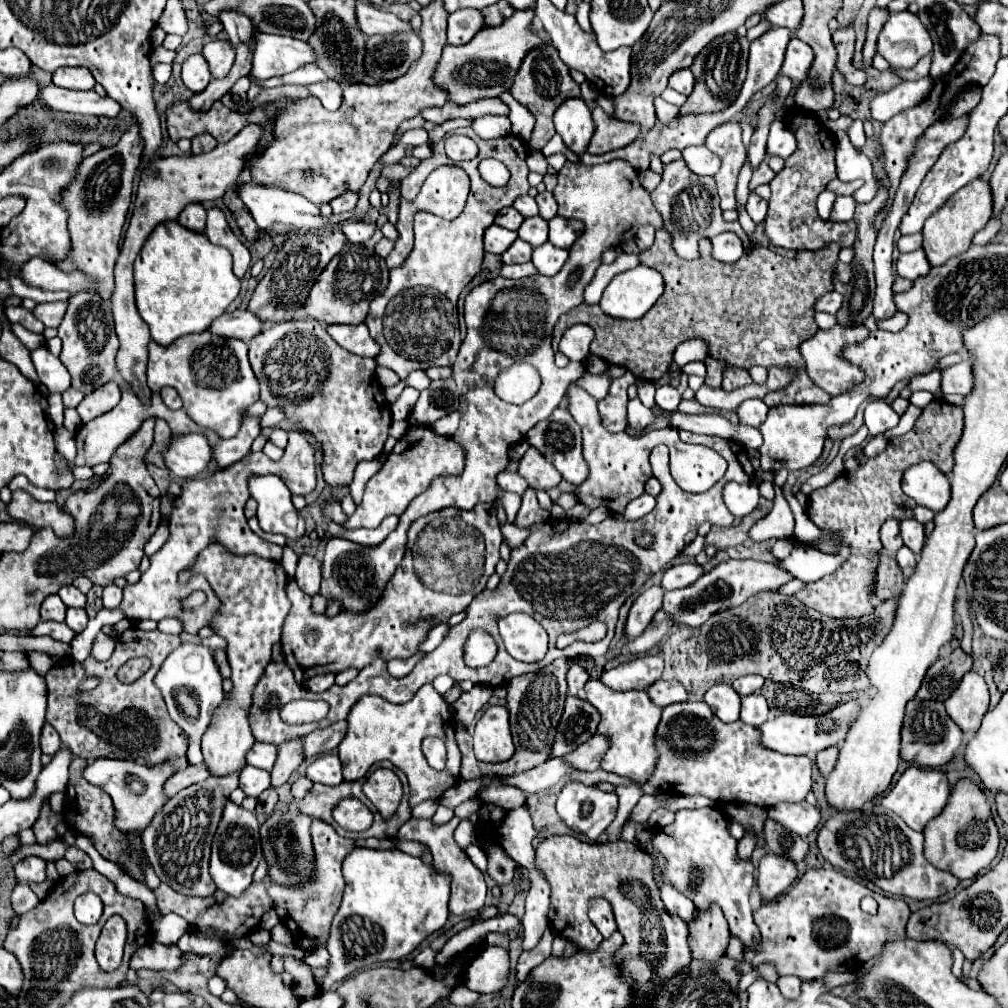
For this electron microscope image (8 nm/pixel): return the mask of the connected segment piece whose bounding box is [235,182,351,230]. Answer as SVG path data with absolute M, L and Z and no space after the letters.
M243 182L243 184L239 184L239 186L237 186L237 190L235 190L235 192L237 192L237 196L243 200L243 204L247 206L247 210L251 212L253 220L257 222L257 226L259 226L259 228L263 228L263 230L267 230L273 222L291 224L291 226L295 226L295 228L311 228L311 226L323 226L323 224L341 222L341 220L345 220L345 218L349 218L349 216L351 216L351 212L349 212L349 214L345 214L345 216L329 216L329 218L321 218L319 210L317 210L317 208L313 208L313 204L311 204L309 200L303 200L303 196L299 196L299 194L283 192L281 188L267 188L267 186L257 186L257 184L251 184L251 182Z

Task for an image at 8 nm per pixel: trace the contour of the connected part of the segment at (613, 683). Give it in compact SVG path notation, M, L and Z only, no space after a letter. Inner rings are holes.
M635 658L617 668L611 668L601 674L601 682L611 686L613 690L645 690L649 684L661 678L663 672L663 658Z

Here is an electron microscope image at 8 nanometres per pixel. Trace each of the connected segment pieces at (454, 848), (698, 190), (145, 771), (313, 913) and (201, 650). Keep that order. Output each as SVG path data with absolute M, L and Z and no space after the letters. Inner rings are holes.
M453 816L447 824L435 826L431 820L417 820L411 818L399 828L399 840L421 840L429 844L431 854L433 854L433 866L437 872L447 872L451 876L451 898L449 898L449 912L451 914L465 914L469 910L481 910L485 904L485 894L487 894L487 884L483 878L483 872L467 858L467 854L455 844L453 840L453 830L457 828L459 818Z
M683 158L675 160L675 162L669 162L669 164L663 164L663 180L651 192L651 198L653 198L655 206L659 208L659 212L663 214L665 230L671 232L673 244L675 244L675 252L681 258L693 260L697 256L697 242L701 238L713 238L719 232L725 231L735 232L742 240L743 246L745 246L745 252L747 254L751 252L753 244L751 244L749 236L739 222L723 222L715 180L711 176L697 176L697 174L693 174L687 168L687 164L685 164Z
M97 758L93 762L87 762L87 766L83 768L83 778L99 788L103 788L115 806L115 816L117 816L117 826L123 832L129 830L143 830L147 828L147 824L151 822L151 818L163 808L163 804L167 802L167 798L163 796L163 784L165 780L171 776L171 772L175 772L175 768L167 762L167 764L159 764L159 766L143 766L131 760L111 760L111 758Z
M313 820L311 824L311 836L313 836L313 844L315 844L315 880L311 884L307 884L307 888L283 888L279 884L269 884L267 888L267 894L269 898L273 900L273 908L281 920L283 926L289 928L289 932L293 934L295 938L295 944L303 950L311 950L315 946L325 946L327 944L327 938L329 938L329 930L331 930L331 922L339 910L339 904L341 904L341 896L345 888L345 878L343 872L341 872L341 864L345 860L345 856L355 848L355 840L351 838L341 838L333 826L325 824L323 820Z
M181 644L179 648L175 648L167 658L165 662L161 664L157 676L155 676L155 686L161 690L165 702L167 702L167 708L169 708L169 714L171 718L189 734L191 738L191 744L189 744L189 762L191 764L201 764L203 756L201 756L201 748L199 748L199 742L201 742L201 736L203 732L207 730L209 722L211 722L211 716L213 716L213 710L223 702L223 676L215 664L215 658L213 658L213 652L207 648L207 646L197 646L197 644ZM175 690L189 690L189 692L195 692L195 698L197 698L197 704L199 704L199 716L197 718L191 718L191 716L185 716L181 706L177 704L175 700Z

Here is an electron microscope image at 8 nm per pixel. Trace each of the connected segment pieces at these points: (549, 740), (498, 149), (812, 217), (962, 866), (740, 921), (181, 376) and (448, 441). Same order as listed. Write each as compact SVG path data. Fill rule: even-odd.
M557 658L555 662L547 664L545 668L537 670L537 672L521 674L507 684L507 708L511 714L511 734L513 734L513 744L515 744L515 754L511 756L511 760L495 763L479 762L473 754L471 734L467 730L455 732L459 750L463 754L461 778L475 780L475 778L489 776L489 774L501 774L501 776L521 774L521 772L527 772L527 770L543 764L551 756L551 748L553 748L555 734L557 734L557 724L563 714L565 698L567 698L569 666L571 666L569 658Z
M475 136L475 142L479 146L477 158L471 162L459 164L471 178L471 192L469 192L465 210L455 220L443 220L423 210L415 214L413 252L407 256L403 266L391 270L387 290L383 292L383 296L377 296L371 302L369 316L365 320L365 324L369 326L371 338L381 346L379 356L375 356L377 366L391 368L393 372L399 374L401 380L405 380L413 372L413 364L415 364L415 370L427 370L431 364L451 366L455 362L455 356L461 344L457 336L459 322L457 322L457 316L443 316L443 300L445 302L457 300L461 290L481 270L483 232L487 226L493 224L497 212L505 206L511 206L517 196L527 194L529 190L529 182L527 182L529 168L525 164L529 148L523 140L519 140L517 136L503 136L495 140L481 140ZM483 158L501 160L511 170L511 180L507 182L507 186L493 188L481 180L477 172L477 164ZM385 308L387 308L387 320L383 320ZM385 336L387 340L391 340L391 346L385 340Z
M793 114L785 124L791 126L797 138L797 150L785 160L785 168L771 180L771 198L769 212L765 218L765 236L773 246L787 250L819 250L823 244L837 242L841 248L847 248L855 240L855 222L829 222L817 214L817 196L825 186L837 178L835 172L835 138L821 126L809 126L809 122L799 122L793 126L793 118L803 118L813 122L815 114Z
M959 780L949 796L943 812L927 824L925 832L925 856L931 864L955 874L959 880L973 878L981 868L989 866L997 856L999 832L991 818L989 804L979 786L969 780Z
M715 806L709 808L683 808L675 812L675 820L663 828L655 828L651 846L653 852L663 856L663 870L657 866L655 854L653 860L653 876L657 886L663 882L671 884L677 892L683 892L693 904L701 910L707 910L711 904L717 904L731 928L731 936L739 938L747 950L759 948L759 928L753 922L753 910L749 904L749 890L755 884L755 868L751 860L741 860L737 856L737 840L729 834L729 818Z
M209 332L181 336L169 346L151 340L147 384L153 392L159 392L163 386L175 388L189 418L217 432L221 438L233 438L241 428L241 416L247 406L259 400L259 382L247 360L247 344L243 340L219 338Z
M413 424L399 438L391 454L387 456L383 468L367 482L363 502L357 506L355 514L349 516L345 528L377 528L381 520L389 514L401 516L409 502L425 492L431 482L439 476L461 476L465 468L465 448L453 436L441 436L431 426Z

